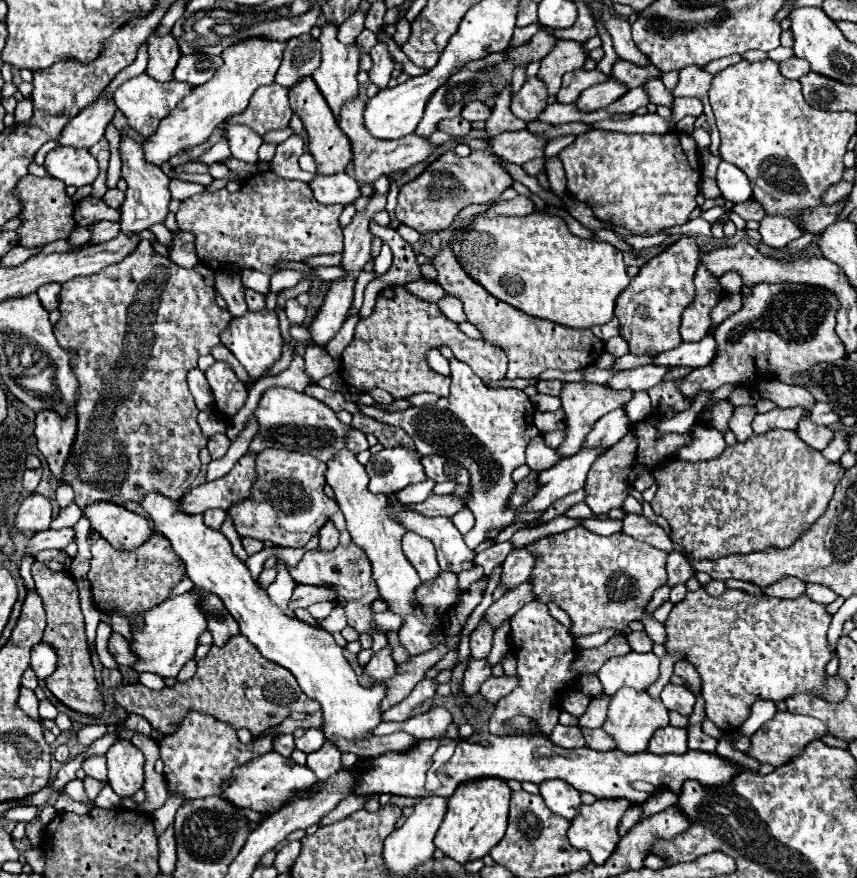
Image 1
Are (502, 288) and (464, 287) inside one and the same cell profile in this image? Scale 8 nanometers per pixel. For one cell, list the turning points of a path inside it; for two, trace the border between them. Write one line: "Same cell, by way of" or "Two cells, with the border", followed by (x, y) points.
Two cells, with the border (450, 247), (462, 269), (496, 299), (504, 301), (504, 303), (520, 309), (521, 312), (528, 315), (572, 328)

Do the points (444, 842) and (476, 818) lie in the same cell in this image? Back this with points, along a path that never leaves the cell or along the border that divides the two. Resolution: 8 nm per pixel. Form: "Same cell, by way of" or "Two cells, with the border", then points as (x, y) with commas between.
Same cell, by way of (460, 832)

